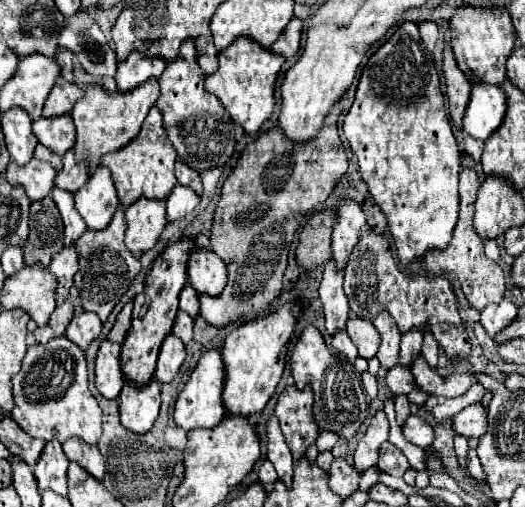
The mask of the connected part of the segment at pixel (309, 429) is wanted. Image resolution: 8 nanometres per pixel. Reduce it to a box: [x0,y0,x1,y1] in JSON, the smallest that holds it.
[276,385,318,461]

